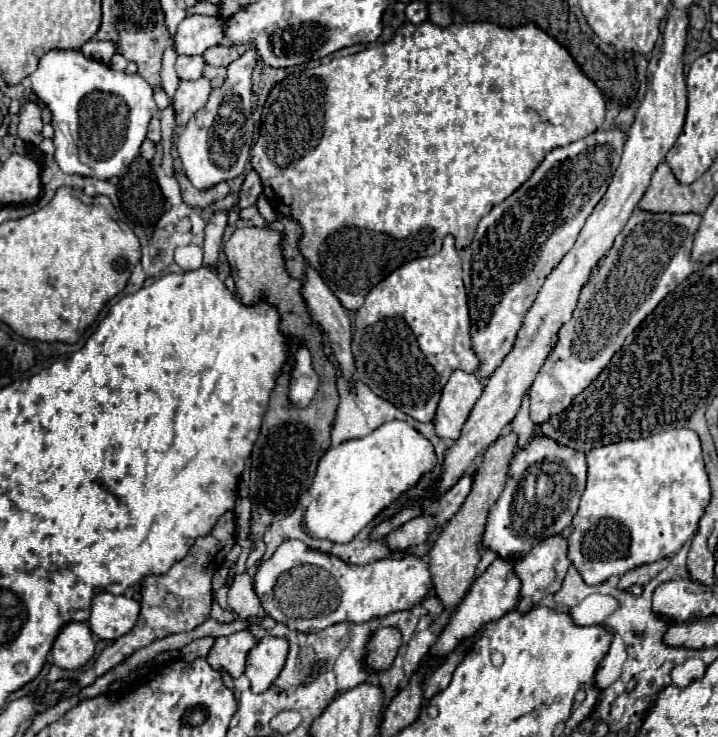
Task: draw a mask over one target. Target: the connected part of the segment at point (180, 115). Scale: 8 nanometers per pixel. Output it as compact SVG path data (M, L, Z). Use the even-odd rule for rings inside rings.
M205 76L199 80L193 80L193 82L189 82L189 80L179 82L179 88L173 98L173 112L175 112L177 126L185 126L189 122L189 118L199 108L205 106L209 92L211 92L211 84Z

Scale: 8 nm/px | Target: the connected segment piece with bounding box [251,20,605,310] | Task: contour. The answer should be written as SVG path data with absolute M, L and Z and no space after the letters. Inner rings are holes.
M429 20L413 28L411 22L405 22L395 32L393 40L385 44L365 48L351 56L333 58L329 64L295 72L279 82L265 102L259 138L253 146L251 166L259 174L263 182L263 194L267 196L273 210L283 212L285 216L291 214L297 222L301 222L303 238L299 242L299 250L305 260L321 274L325 284L347 310L359 310L373 286L377 286L387 274L405 264L409 258L415 260L437 254L441 250L441 240L447 234L455 236L457 248L467 248L475 236L479 220L489 214L495 204L501 204L523 182L527 182L533 170L553 148L567 146L595 132L601 128L603 120L605 100L601 90L583 74L571 54L565 48L559 48L555 38L531 22L519 28L503 28L491 22L463 22L441 28Z

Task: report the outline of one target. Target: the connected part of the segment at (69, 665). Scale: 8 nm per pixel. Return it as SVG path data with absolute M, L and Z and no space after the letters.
M69 622L59 632L51 656L63 670L77 670L95 654L95 636L85 622Z

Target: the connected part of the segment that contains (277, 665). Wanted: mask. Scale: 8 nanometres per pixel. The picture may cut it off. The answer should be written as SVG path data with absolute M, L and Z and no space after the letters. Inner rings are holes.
M273 636L261 638L249 650L245 676L251 680L251 690L255 694L261 694L275 682L275 678L285 666L287 652L289 652L287 638L273 638Z

